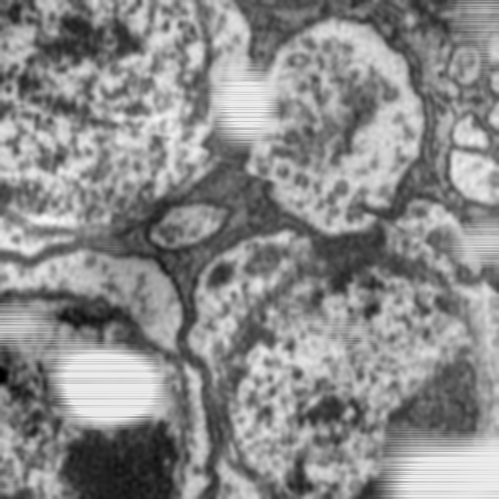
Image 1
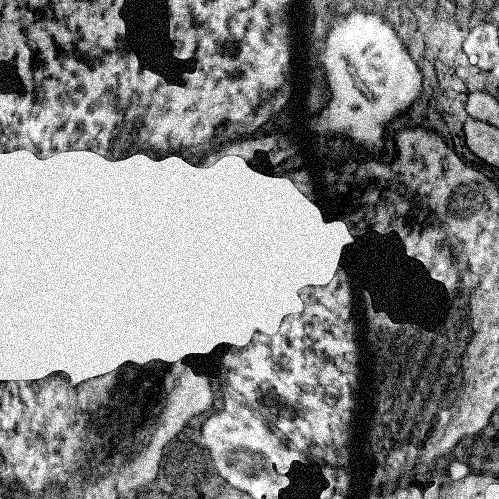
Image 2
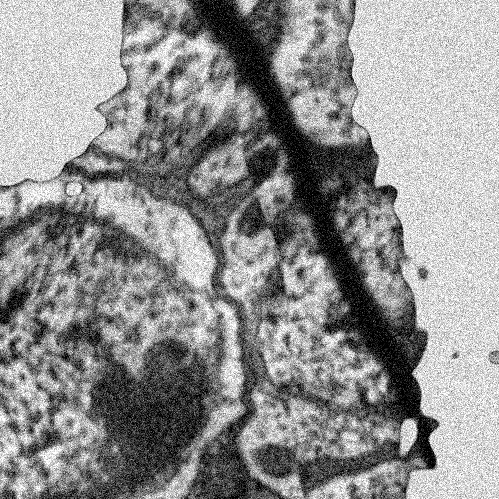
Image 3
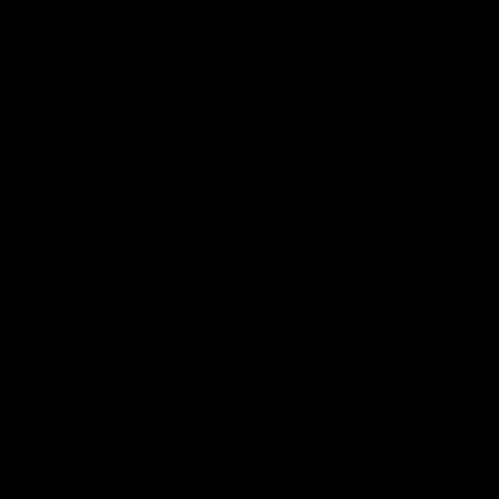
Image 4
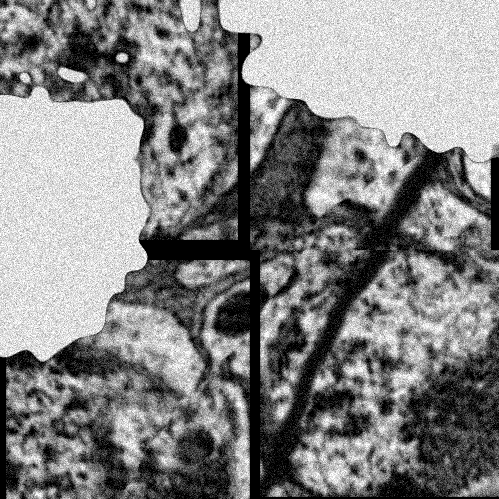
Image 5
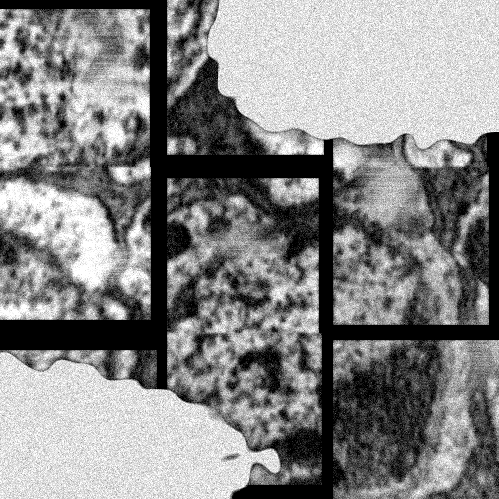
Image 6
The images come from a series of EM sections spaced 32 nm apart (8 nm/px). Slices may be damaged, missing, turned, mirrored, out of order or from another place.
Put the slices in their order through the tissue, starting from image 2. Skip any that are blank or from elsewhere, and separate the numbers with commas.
2, 5, 6, 3, 1

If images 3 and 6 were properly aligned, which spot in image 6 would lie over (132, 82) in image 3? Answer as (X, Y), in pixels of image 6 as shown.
(28, 109)

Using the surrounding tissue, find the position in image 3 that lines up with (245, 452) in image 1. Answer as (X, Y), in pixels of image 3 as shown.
(284, 385)

